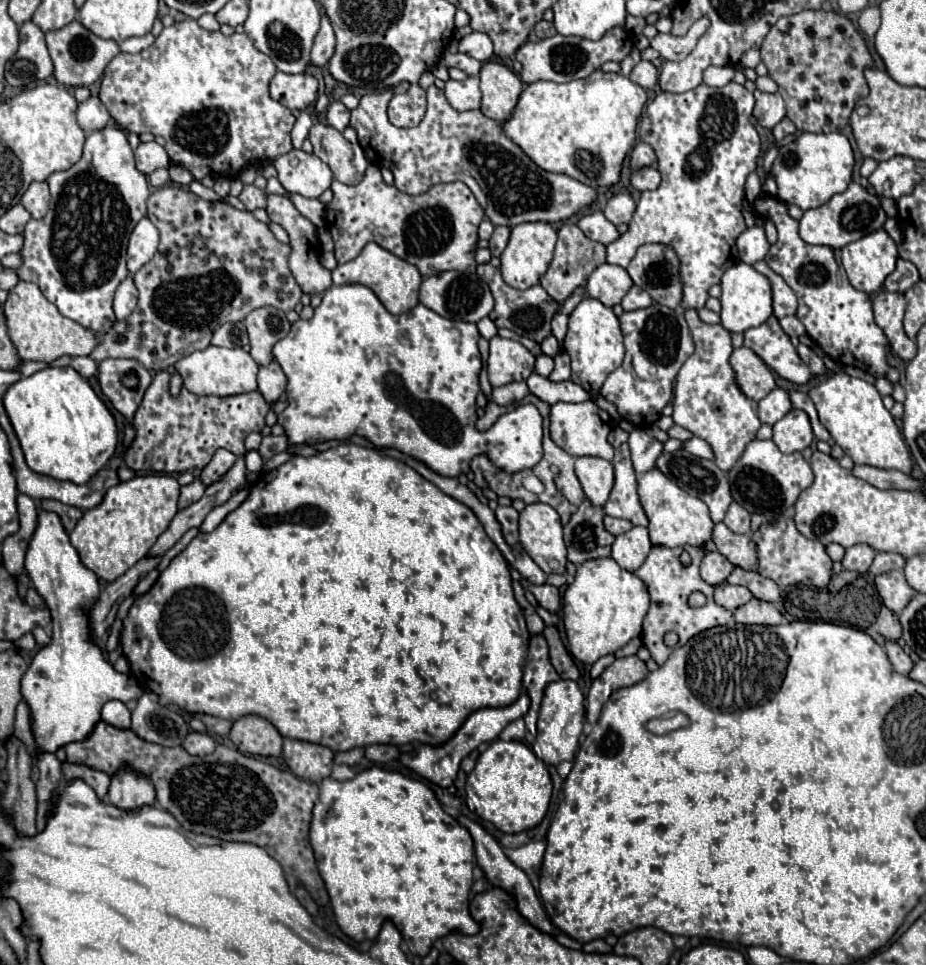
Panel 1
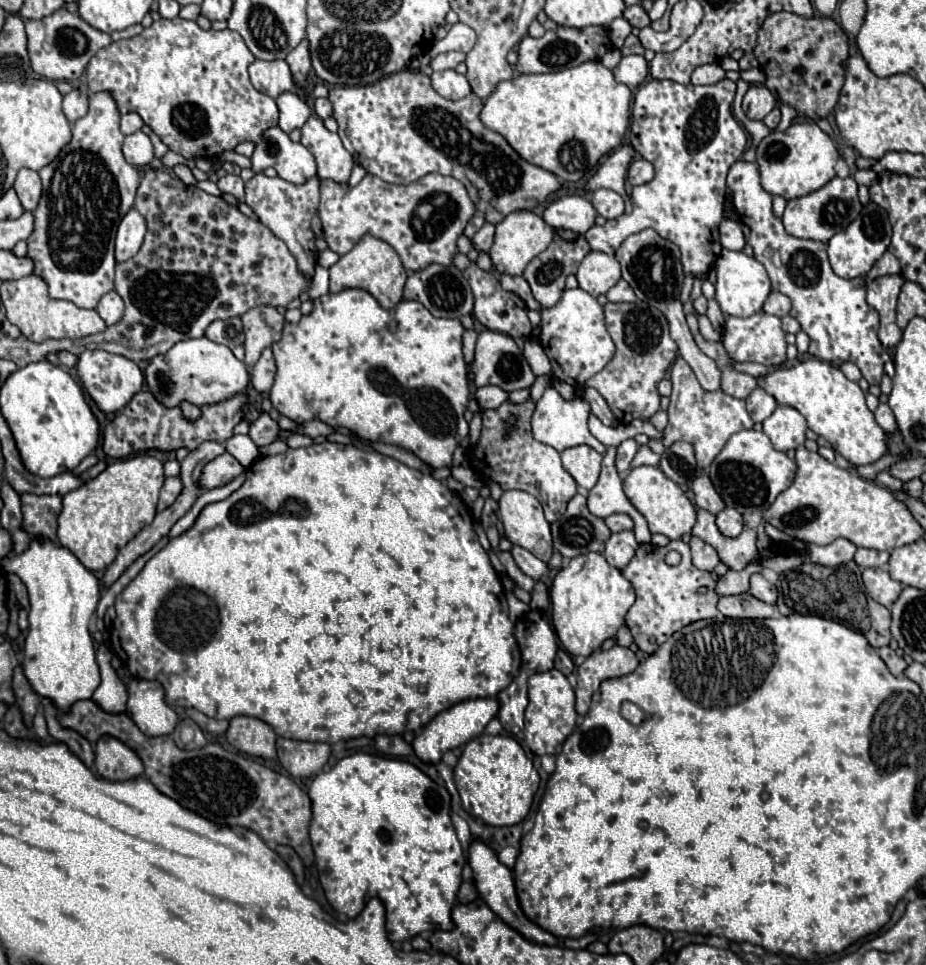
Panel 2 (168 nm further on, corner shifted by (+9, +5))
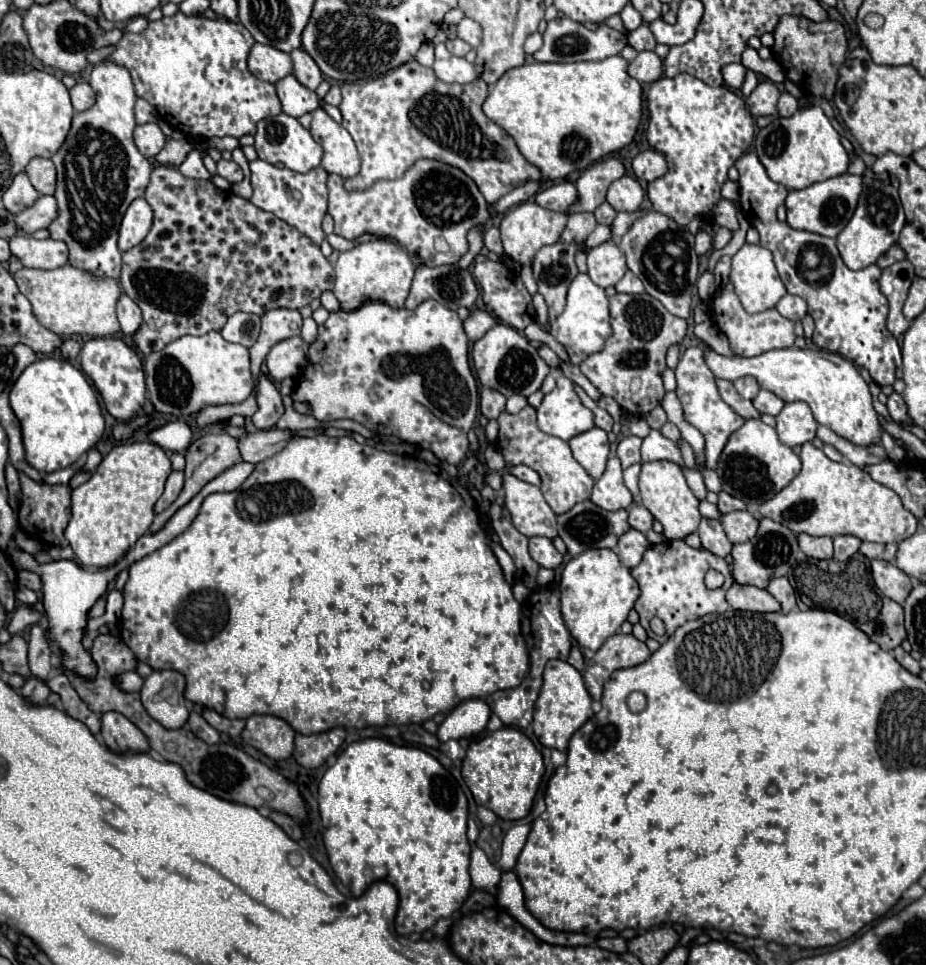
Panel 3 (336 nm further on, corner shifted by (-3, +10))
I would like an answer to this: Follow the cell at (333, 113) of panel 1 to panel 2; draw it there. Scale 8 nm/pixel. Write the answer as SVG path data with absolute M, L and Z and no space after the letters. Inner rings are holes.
M317 98L315 104L313 104L313 110L315 110L315 114L317 114L319 118L323 118L323 120L333 114L333 106L331 106L329 98Z

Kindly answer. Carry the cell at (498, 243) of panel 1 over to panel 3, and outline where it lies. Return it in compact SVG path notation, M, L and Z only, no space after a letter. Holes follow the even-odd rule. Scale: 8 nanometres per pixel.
M489 227L485 231L485 247L493 253L497 253L499 257L503 255L503 245L501 245L501 237L499 237L499 227Z

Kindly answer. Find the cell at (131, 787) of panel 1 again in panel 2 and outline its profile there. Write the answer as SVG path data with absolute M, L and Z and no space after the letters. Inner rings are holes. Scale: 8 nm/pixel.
M99 738L95 744L95 770L107 780L129 780L143 774L143 762L117 738Z

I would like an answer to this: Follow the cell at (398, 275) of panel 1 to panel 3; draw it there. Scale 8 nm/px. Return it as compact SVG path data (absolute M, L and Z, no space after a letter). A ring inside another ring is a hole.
M383 239L359 243L353 249L339 253L339 259L335 263L337 277L335 277L333 293L337 295L341 309L357 309L361 301L369 301L369 299L379 299L393 305L393 309L399 309L405 305L415 269L417 269L415 261L397 243Z

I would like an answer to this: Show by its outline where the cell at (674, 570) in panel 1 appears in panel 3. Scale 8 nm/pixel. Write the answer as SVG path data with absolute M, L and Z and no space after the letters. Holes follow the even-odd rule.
M665 541L659 545L651 545L645 551L641 563L631 569L631 575L637 579L641 589L641 597L635 603L635 611L639 613L639 623L645 627L647 635L657 639L659 643L663 643L665 639L659 639L655 633L651 633L649 621L653 617L659 617L665 623L667 629L665 637L671 637L675 629L687 621L699 619L709 613L725 613L729 609L725 593L733 585L733 577L729 573L727 561L721 557L713 557L713 553L709 553L707 549L693 549L685 541ZM709 569L717 569L719 573L725 575L725 585L721 587L721 591L709 591L705 587L703 579Z

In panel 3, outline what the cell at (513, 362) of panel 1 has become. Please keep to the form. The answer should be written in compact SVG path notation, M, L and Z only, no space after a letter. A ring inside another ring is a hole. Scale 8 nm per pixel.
M497 323L479 341L475 341L473 365L481 385L497 389L499 393L505 393L505 397L511 397L515 393L529 397L531 393L541 389L543 379L551 371L551 367L541 359L537 347L533 347L525 335L505 323Z

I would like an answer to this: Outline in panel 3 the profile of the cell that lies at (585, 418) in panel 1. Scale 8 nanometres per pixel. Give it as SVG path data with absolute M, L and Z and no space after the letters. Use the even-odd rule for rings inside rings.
M565 375L557 377L557 387L543 397L537 409L539 429L563 441L593 429L593 419L593 413L579 401L573 381Z

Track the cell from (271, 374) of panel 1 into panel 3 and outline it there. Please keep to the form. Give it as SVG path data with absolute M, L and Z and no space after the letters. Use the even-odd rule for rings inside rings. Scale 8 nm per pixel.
M301 337L279 341L269 351L265 365L273 383L281 383L287 377L295 377L305 365L305 341Z

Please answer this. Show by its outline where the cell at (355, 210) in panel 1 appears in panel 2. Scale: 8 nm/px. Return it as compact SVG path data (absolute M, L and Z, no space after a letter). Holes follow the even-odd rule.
M367 174L355 188L321 180L319 218L323 222L323 238L337 254L347 254L359 238L371 234L399 254L405 270L423 270L429 264L451 266L457 248L457 238L463 234L465 224L475 214L465 186L441 174L427 174L411 184L389 184L377 176ZM325 186L325 188L323 188Z

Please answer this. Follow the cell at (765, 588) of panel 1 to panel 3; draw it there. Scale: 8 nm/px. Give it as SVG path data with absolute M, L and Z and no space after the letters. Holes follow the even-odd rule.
M773 577L767 591L781 603L783 613L789 613L795 607L795 593L793 593L793 587L789 585L787 577Z

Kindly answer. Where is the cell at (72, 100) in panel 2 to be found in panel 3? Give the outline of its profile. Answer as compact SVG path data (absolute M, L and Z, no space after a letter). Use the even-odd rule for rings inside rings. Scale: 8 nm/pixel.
M85 81L77 83L71 89L71 103L73 103L75 111L87 111L89 107L93 107L93 101L95 101L95 93L89 83L85 83Z

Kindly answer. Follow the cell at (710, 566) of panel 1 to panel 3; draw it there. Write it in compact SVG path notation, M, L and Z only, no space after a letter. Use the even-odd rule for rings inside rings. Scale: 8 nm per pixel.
M701 519L701 525L697 529L699 537L701 537L701 545L711 551L717 557L727 557L731 553L731 541L727 539L723 525L719 521L709 521L709 519Z

